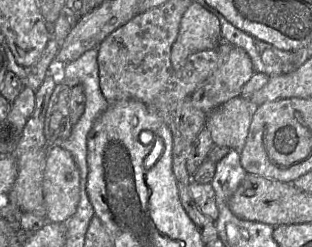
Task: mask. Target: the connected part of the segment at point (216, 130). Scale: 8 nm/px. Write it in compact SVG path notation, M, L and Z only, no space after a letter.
M241 95L208 113L206 127L214 145L227 146L241 152L249 133L252 115L252 104Z

